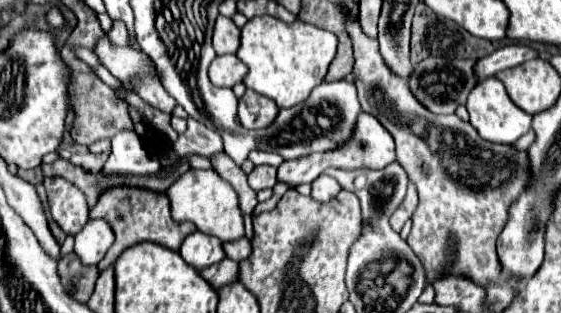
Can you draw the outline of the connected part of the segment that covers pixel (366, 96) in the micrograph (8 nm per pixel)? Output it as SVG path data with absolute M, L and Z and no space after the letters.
M347 16L345 28L349 32L353 54L355 54L355 88L359 94L359 102L365 112L379 118L379 122L389 130L397 144L397 162L407 172L409 182L415 184L419 194L419 206L413 214L413 230L407 238L407 244L413 248L413 252L421 258L425 270L427 270L427 282L433 284L439 276L439 268L443 266L443 260L447 260L447 240L449 236L455 236L455 262L453 272L465 272L469 274L479 286L485 284L489 278L499 276L499 260L495 254L495 240L497 234L503 230L503 224L507 222L507 208L511 202L523 192L525 184L529 182L529 170L527 170L527 152L515 152L511 146L503 144L491 144L475 132L475 128L469 122L463 122L455 114L449 116L435 116L427 108L423 108L417 98L411 94L405 80L399 80L387 68L385 60L381 58L377 38L365 36L365 32L359 26L357 16Z

